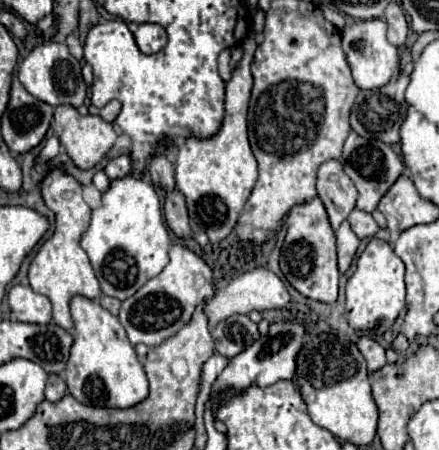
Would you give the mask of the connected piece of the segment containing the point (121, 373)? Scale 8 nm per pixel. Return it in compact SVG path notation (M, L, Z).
M82 295L72 297L70 313L74 321L74 343L64 369L68 393L76 401L92 407L126 409L140 403L148 395L148 379L118 317L100 307L98 301Z

